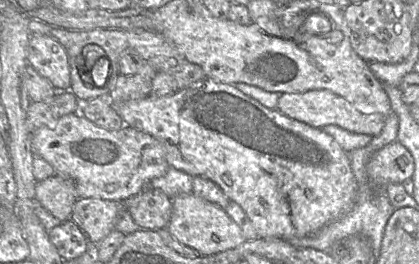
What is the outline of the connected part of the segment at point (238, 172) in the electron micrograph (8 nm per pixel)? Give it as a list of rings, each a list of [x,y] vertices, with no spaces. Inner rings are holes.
[[[205,78],[163,97],[147,96],[139,100],[122,103],[111,103],[113,109],[122,118],[125,125],[150,134],[159,140],[166,152],[166,160],[170,167],[185,172],[192,177],[201,176],[215,182],[230,199],[239,204],[251,220],[259,238],[278,238],[286,241],[311,235],[331,221],[346,213],[353,205],[357,194],[357,182],[350,165],[349,154],[335,139],[321,128],[314,128],[297,120],[291,119],[277,109],[269,109],[257,100],[245,95],[233,84],[216,82]]]

